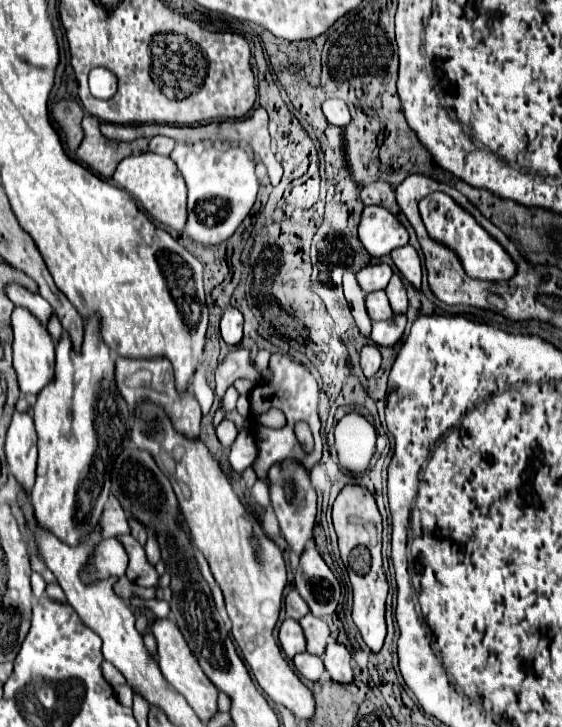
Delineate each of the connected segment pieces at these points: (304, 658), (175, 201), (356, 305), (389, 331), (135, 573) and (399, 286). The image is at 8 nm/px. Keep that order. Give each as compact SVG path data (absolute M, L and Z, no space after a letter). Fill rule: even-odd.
M302 652L302 654L294 656L294 666L296 666L296 670L298 670L304 678L308 678L308 680L312 680L312 682L318 682L318 680L324 676L324 672L326 672L322 658L310 656L308 652Z
M146 152L140 156L124 158L118 164L112 180L116 182L118 188L124 188L126 192L130 192L148 210L148 214L154 220L158 220L168 228L184 230L186 218L188 218L188 210L186 210L188 190L186 190L186 182L182 180L182 174L178 172L176 164L168 156Z
M346 272L344 274L344 296L352 308L352 316L360 328L360 332L364 336L370 334L370 316L366 312L366 306L364 306L364 290L358 286L358 280L356 280L356 274L354 272Z
M392 314L392 318L382 322L372 322L372 334L370 338L378 346L394 346L406 328L406 314Z
M118 536L118 540L124 544L124 548L130 556L130 564L126 570L128 580L138 586L158 586L160 576L158 576L156 568L148 562L144 546L134 536Z
M394 274L386 286L386 294L388 294L388 300L390 300L390 306L394 312L406 312L408 308L408 300L406 300L406 288L400 280L398 274Z

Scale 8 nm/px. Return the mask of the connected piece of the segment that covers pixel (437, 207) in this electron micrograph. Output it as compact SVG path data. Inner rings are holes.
M434 192L423 198L418 207L424 226L428 230L428 236L438 244L450 248L458 256L464 272L470 278L502 282L502 280L510 280L516 274L516 264L510 258L510 254L484 228L480 228L480 224L474 220L470 212L460 208L448 194Z

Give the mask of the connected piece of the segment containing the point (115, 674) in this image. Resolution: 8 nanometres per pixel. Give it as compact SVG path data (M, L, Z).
M104 662L104 678L106 678L112 686L126 684L126 678L122 678L122 672L118 672L110 662Z

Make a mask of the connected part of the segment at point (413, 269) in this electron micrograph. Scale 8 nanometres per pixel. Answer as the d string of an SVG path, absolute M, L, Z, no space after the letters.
M406 244L402 248L396 248L394 252L390 252L396 268L400 270L400 274L412 282L414 288L420 288L422 284L422 266L420 266L420 258L418 258L418 252Z

